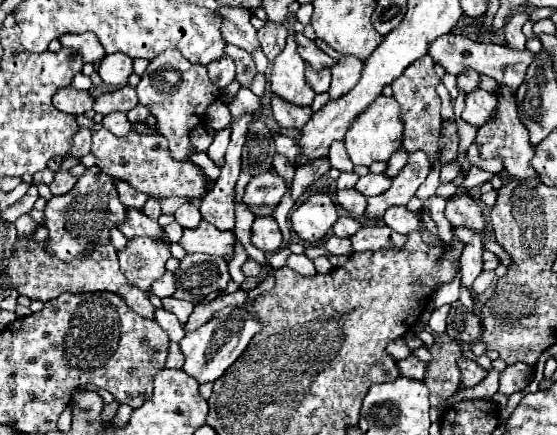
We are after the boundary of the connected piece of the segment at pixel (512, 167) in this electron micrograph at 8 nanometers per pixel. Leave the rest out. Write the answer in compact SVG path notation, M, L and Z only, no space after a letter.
M500 87L498 95L498 109L496 109L496 117L492 121L488 121L486 125L482 125L478 129L476 135L476 143L480 147L480 155L484 159L490 157L500 157L504 161L504 169L516 177L516 179L538 179L538 175L534 173L534 167L530 167L530 159L534 157L534 147L528 141L528 131L526 127L520 123L518 113L516 113L516 103L514 103L514 95L506 89Z

